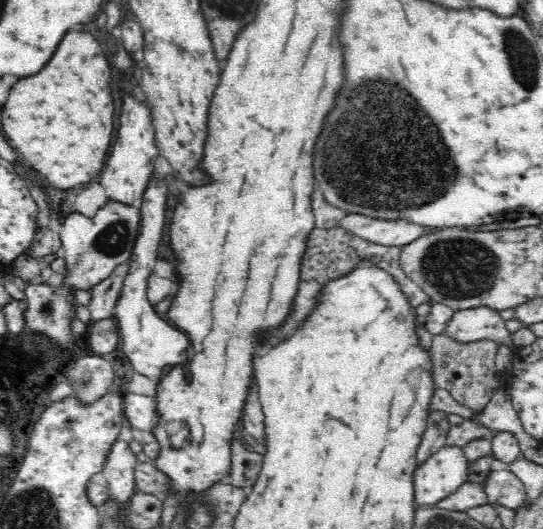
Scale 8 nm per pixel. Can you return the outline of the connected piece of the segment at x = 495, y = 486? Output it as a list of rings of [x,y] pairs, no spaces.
[[[491,471],[482,483],[487,502],[517,511],[527,500],[526,486],[513,471]]]

